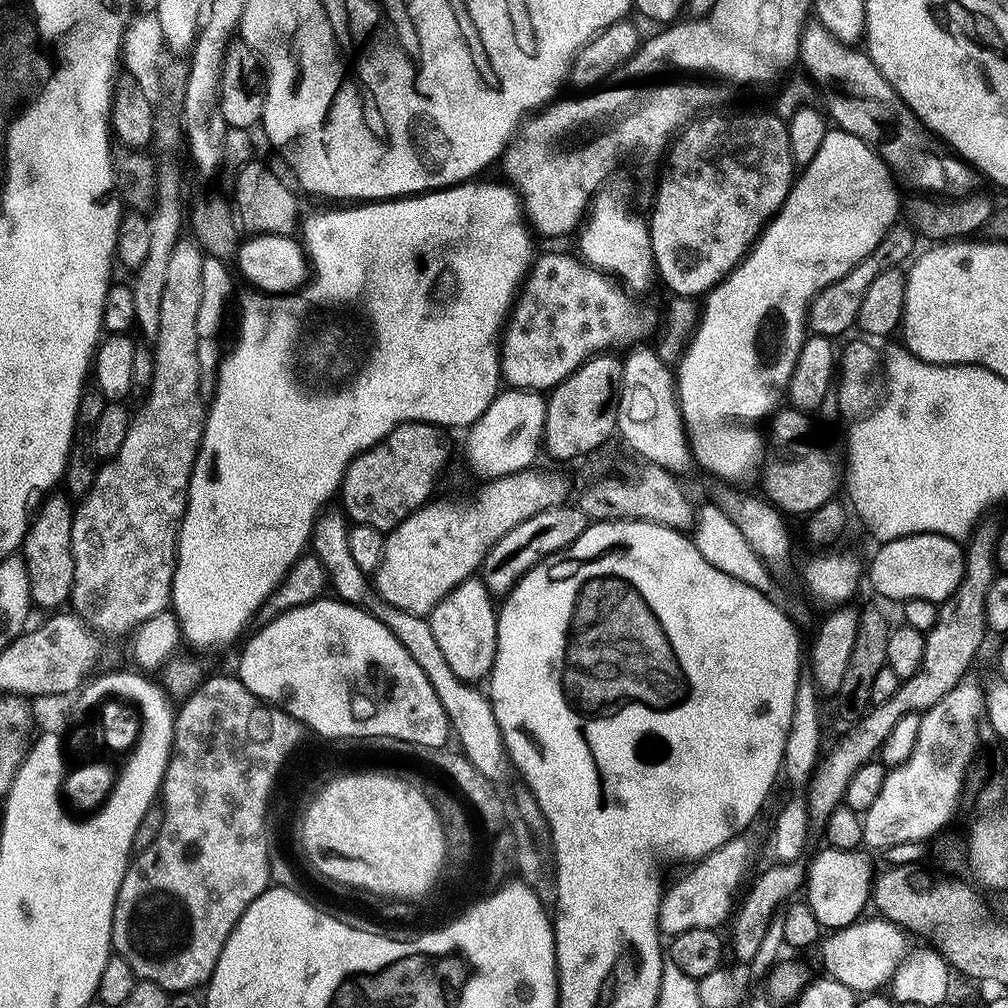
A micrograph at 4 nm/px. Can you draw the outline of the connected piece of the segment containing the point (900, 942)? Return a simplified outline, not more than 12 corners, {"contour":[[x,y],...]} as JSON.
{"contour":[[861,918],[818,945],[827,975],[858,994],[891,981],[909,933]]}

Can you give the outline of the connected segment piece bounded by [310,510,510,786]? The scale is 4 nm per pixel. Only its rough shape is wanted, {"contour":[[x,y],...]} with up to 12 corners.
{"contour":[[328,510],[310,548],[345,604],[363,606],[434,686],[459,751],[493,784],[510,773],[492,701],[450,670],[427,618],[385,604]]}

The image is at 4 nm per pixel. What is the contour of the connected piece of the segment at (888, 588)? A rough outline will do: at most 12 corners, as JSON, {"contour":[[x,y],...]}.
{"contour":[[937,532],[885,540],[866,580],[888,600],[941,605],[965,549]]}

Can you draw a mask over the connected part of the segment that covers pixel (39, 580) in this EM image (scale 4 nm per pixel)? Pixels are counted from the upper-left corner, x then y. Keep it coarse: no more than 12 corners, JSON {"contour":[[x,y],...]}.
{"contour":[[45,495],[22,545],[33,605],[67,605],[74,504]]}

